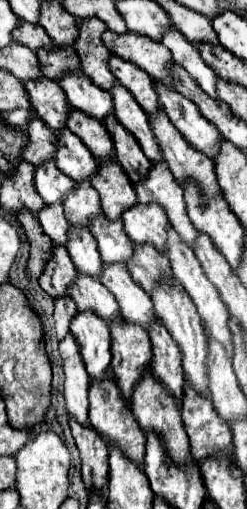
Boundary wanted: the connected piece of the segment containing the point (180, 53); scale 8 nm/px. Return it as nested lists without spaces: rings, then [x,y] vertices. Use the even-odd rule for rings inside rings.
[[[171,25],[171,29],[167,31],[167,37],[163,37],[161,41],[173,55],[173,61],[177,65],[181,65],[197,83],[199,87],[217,99],[215,93],[215,71],[201,59],[199,51],[195,45],[191,45],[189,41],[183,41],[183,37],[179,37],[179,31]]]

